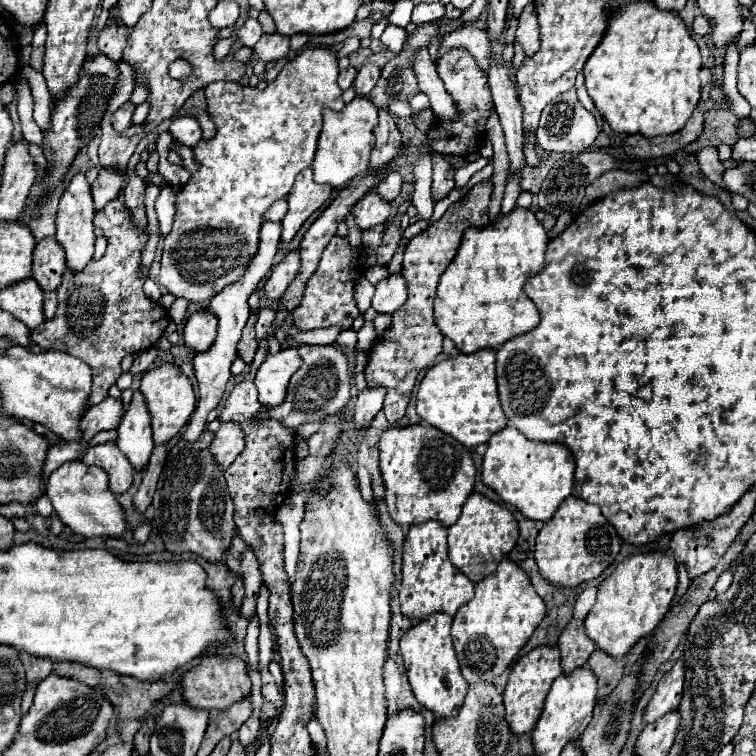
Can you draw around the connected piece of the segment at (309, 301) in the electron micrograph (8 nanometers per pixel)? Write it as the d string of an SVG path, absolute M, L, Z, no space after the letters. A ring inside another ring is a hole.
M334 235L320 257L316 271L310 275L304 287L300 305L290 311L294 323L300 329L320 329L320 327L332 327L332 325L340 325L342 329L352 327L352 321L360 315L356 297L354 297L356 279L360 275L360 269L358 269L360 263L362 263L362 249L354 249L348 243L348 237ZM352 261L356 265L350 265Z

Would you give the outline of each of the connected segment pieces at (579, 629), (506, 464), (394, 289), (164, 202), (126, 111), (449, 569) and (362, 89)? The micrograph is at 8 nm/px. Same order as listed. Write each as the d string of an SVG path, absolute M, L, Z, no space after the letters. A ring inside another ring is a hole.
M570 619L558 637L558 649L562 653L562 669L570 673L576 667L586 665L590 653L596 649L594 641L586 635L582 619Z
M508 425L492 435L484 453L482 481L506 503L514 505L526 519L548 521L574 487L574 457L566 445L530 441L516 427Z
M392 273L380 283L376 283L376 293L372 299L372 307L378 313L394 313L404 305L408 297L408 287L402 273Z
M164 185L160 189L160 195L156 197L156 215L160 221L160 233L166 235L172 227L172 217L174 217L174 199L176 199L176 189L170 185Z
M128 101L128 103L124 103L124 105L112 115L112 127L114 127L114 131L122 133L122 131L126 131L126 129L132 127L132 115L134 115L134 109L136 109L136 105Z
M426 521L412 525L402 553L402 587L400 587L400 605L402 613L410 619L426 619L428 615L442 611L454 615L460 605L474 597L474 583L464 577L448 561L446 549L446 527L440 521Z
M364 65L360 71L358 71L358 77L354 79L354 91L356 95L368 95L372 91L372 87L376 85L380 77L380 67L378 65Z

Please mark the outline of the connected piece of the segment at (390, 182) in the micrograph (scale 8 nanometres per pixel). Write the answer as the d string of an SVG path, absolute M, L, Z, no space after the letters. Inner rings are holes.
M394 173L392 177L386 177L384 181L380 181L380 185L376 185L376 191L388 199L388 201L394 201L400 193L400 187L402 187L402 177L400 173Z

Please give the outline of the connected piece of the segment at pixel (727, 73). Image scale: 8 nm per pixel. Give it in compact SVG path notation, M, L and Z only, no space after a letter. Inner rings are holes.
M738 37L726 47L726 59L724 59L724 95L730 101L730 109L738 117L748 117L750 115L750 105L744 101L744 97L736 89L736 65L738 65Z

